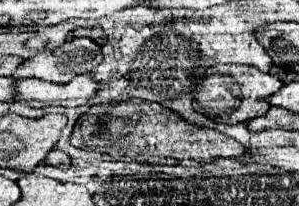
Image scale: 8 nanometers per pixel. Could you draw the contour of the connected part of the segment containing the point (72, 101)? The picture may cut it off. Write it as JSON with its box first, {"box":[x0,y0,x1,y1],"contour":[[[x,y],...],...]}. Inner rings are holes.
{"box":[18,74,100,108],"contour":[[[88,74],[74,76],[68,84],[56,84],[56,82],[46,82],[46,80],[36,80],[36,78],[24,78],[18,84],[18,98],[24,100],[34,108],[42,106],[82,106],[100,90],[100,80],[92,80]]]}

